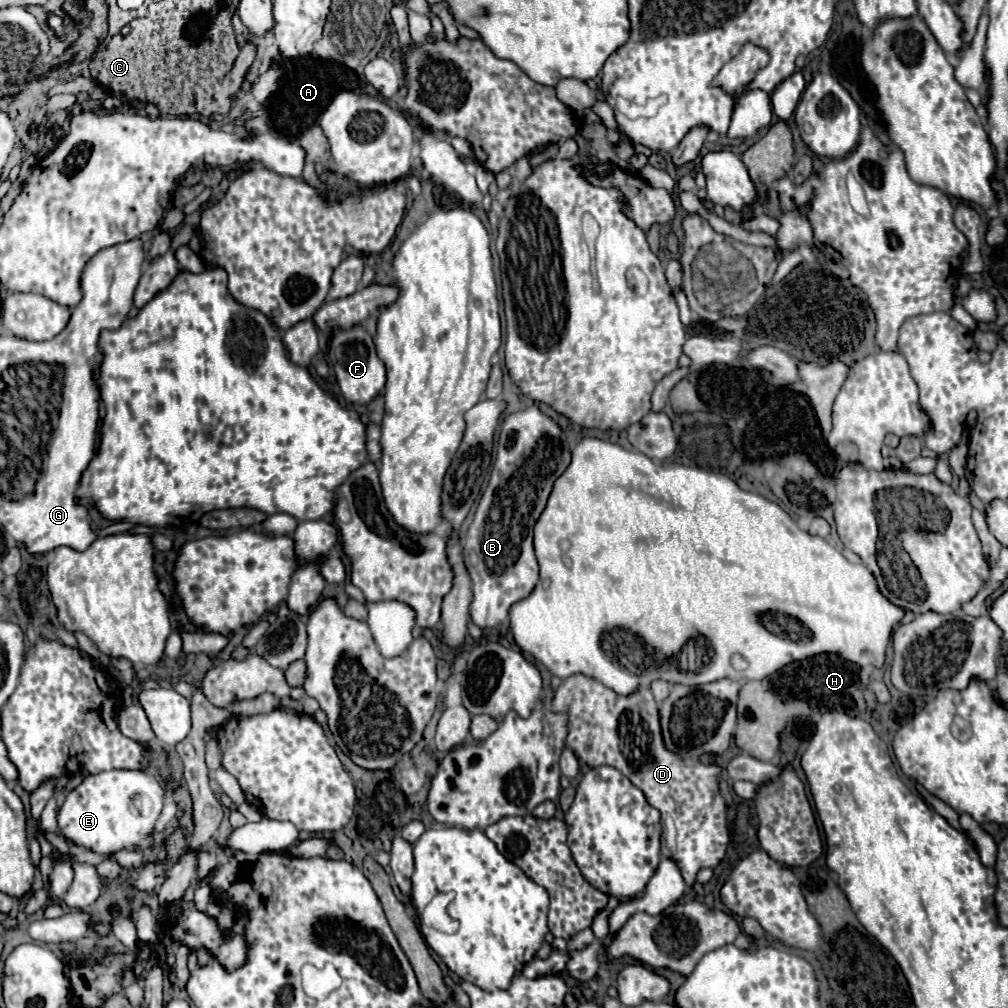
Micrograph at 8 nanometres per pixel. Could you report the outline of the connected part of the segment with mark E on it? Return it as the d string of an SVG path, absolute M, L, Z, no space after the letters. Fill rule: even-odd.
M112 769L100 771L96 775L86 775L78 787L68 791L62 807L56 813L56 819L60 835L64 839L106 857L122 849L132 851L152 849L154 825L160 817L162 807L164 807L164 789L152 775L140 769ZM134 795L150 799L150 805L144 805L138 817L128 807Z

